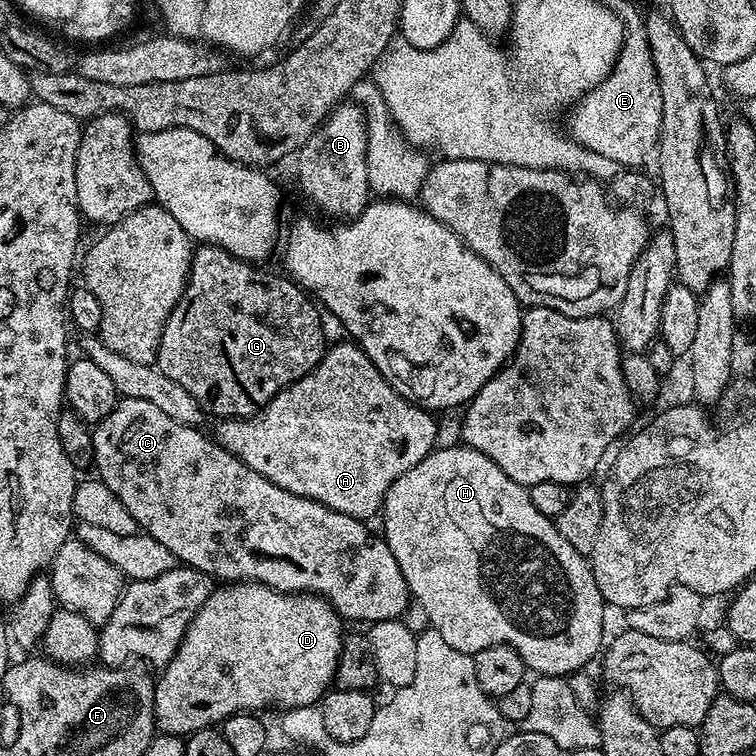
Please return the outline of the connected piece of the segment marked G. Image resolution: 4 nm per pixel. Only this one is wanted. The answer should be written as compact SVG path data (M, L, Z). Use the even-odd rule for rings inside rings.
M211 246L197 247L192 254L192 271L188 274L188 284L184 288L180 303L176 305L162 330L162 338L156 351L154 364L155 367L159 368L161 374L170 378L170 382L176 382L178 386L182 386L182 390L186 390L186 394L190 394L190 398L194 398L197 404L211 415L213 412L216 418L251 418L257 415L282 389L289 388L291 384L301 380L306 373L314 371L319 366L326 351L324 328L320 325L321 309L319 307L316 309L311 304L313 301L310 299L309 293L305 292L295 280L287 275L267 276L264 272L256 272L256 268L255 263L238 260L229 252L217 250Z

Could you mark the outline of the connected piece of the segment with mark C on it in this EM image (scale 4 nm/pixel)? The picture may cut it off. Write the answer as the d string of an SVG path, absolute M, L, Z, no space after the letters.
M129 396L117 399L112 412L106 413L105 417L91 429L94 468L100 471L97 472L98 478L115 494L118 502L130 512L136 519L137 525L147 535L162 542L162 546L166 546L166 550L170 550L172 557L181 565L194 568L209 578L221 576L219 579L224 582L254 580L257 584L264 584L267 588L276 588L279 592L319 594L340 613L341 617L348 619L349 616L352 620L375 622L395 620L405 615L406 609L409 607L407 604L410 604L410 593L402 578L402 570L398 566L398 562L394 562L394 554L390 554L383 539L376 537L375 540L368 533L369 525L365 521L355 520L346 514L338 514L334 510L322 506L317 500L307 500L304 496L295 496L274 486L272 482L262 478L262 474L250 470L250 466L243 464L236 456L231 456L213 439L208 437L207 440L200 431L199 427L179 424L174 418L170 418L170 414L162 414L162 410L158 410L158 406L153 406L151 402L142 402L138 398Z

